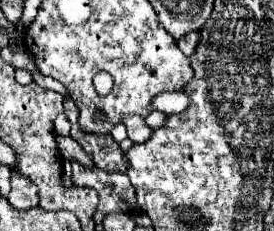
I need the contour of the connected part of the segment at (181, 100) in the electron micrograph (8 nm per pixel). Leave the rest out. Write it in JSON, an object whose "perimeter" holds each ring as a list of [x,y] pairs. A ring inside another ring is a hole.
{"perimeter":[[[182,91],[158,93],[158,97],[154,97],[154,101],[152,101],[152,109],[162,111],[166,115],[180,113],[182,109],[186,109],[186,105],[188,105],[188,97]]]}

